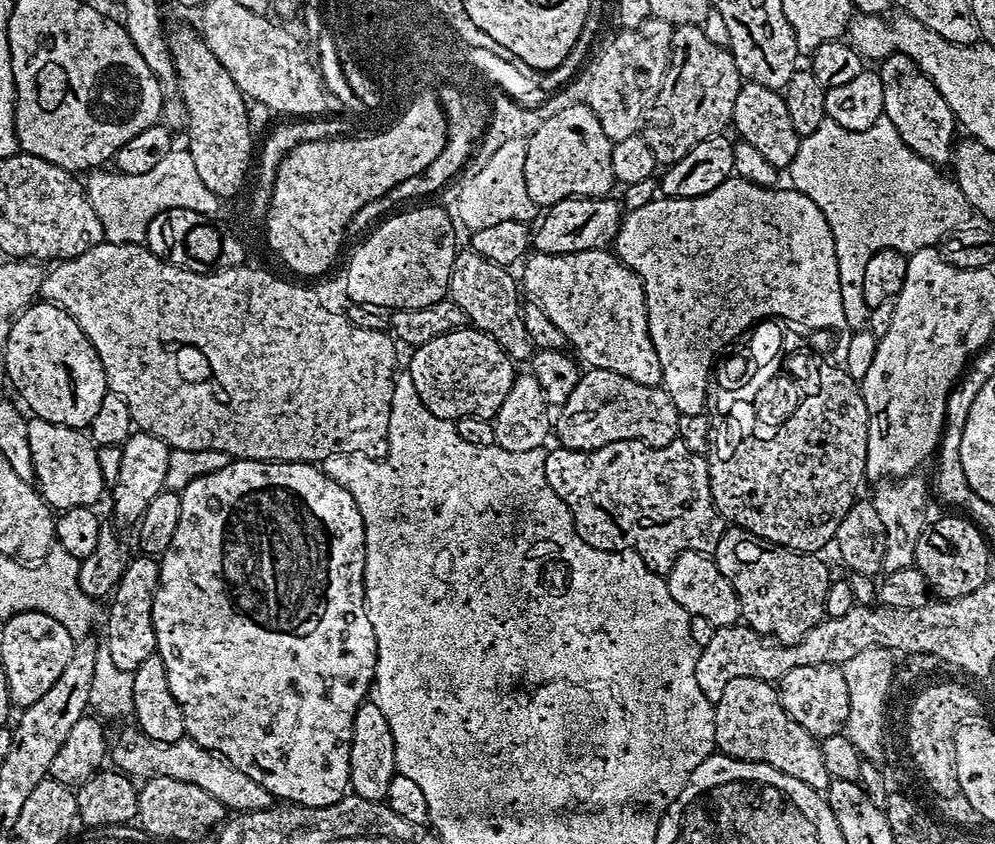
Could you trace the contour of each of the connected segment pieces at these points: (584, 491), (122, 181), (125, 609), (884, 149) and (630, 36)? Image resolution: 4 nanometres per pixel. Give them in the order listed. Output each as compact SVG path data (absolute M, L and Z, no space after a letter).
M619 440L592 452L553 447L546 458L546 482L566 502L574 526L590 546L607 552L636 552L659 576L667 577L670 566L683 552L715 553L726 521L716 509L708 477L709 461L694 454L685 444L655 448L643 440Z
M173 148L151 170L144 174L124 175L117 171L95 169L85 179L85 192L102 222L105 241L111 244L143 243L146 230L155 215L163 210L188 209L206 217L213 217L214 192L203 183L186 148Z
M136 554L129 559L126 570L110 597L108 608L108 629L104 632L103 647L110 654L110 662L118 670L133 673L146 662L146 658L156 655L154 638L154 594L160 589L160 561L157 557Z
M886 118L874 122L866 130L846 130L838 126L838 122L826 119L809 136L801 139L798 154L794 154L794 162L786 170L791 187L797 192L806 194L822 214L826 214L826 222L830 222L830 234L834 234L834 254L838 254L838 282L842 286L842 310L846 313L846 322L853 333L863 332L868 326L866 298L862 298L862 274L866 270L866 262L878 254L878 250L898 250L911 254L939 245L945 236L956 232L973 219L972 208L966 202L962 190L951 175L943 176L937 165L926 158L914 154L906 142L902 142L902 134Z
M649 18L642 22L638 30L620 30L617 36L605 46L588 76L588 89L582 96L583 103L590 106L602 124L602 130L606 130L606 138L613 142L622 138L630 138L641 131L644 114L648 105L656 99L660 92L660 83L664 81L664 74L668 70L670 55L672 53L672 29L673 25L667 24L665 20Z

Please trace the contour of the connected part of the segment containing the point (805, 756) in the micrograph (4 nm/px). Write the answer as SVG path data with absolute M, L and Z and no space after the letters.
M749 676L734 678L734 682L729 682L726 690L722 690L722 698L714 703L714 738L723 755L774 766L774 770L782 770L782 774L790 774L790 778L806 782L806 786L816 792L827 793L833 779L830 770L826 770L826 761L822 759L820 740L786 714L779 691L769 681Z

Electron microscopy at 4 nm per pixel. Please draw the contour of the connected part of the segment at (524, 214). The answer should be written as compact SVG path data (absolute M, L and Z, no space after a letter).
M521 137L510 138L498 146L498 150L491 154L490 160L482 170L474 177L467 177L464 180L465 184L461 186L460 193L456 196L455 219L459 223L461 220L472 232L507 220L535 221L538 216L538 206L530 198L530 194L526 194L525 166L526 143Z

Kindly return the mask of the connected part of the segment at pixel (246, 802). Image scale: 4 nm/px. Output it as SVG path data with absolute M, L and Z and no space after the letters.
M129 726L120 736L120 741L113 743L110 748L110 760L117 769L129 778L137 778L141 781L149 780L155 776L165 776L166 778L178 778L178 782L190 782L198 786L201 790L206 790L206 794L211 794L213 798L218 798L222 802L225 810L237 812L253 812L263 808L271 808L274 798L266 786L258 786L250 774L242 774L238 766L234 766L223 756L216 752L206 750L202 745L195 744L193 740L182 739L173 744L166 742L154 742L145 732Z

